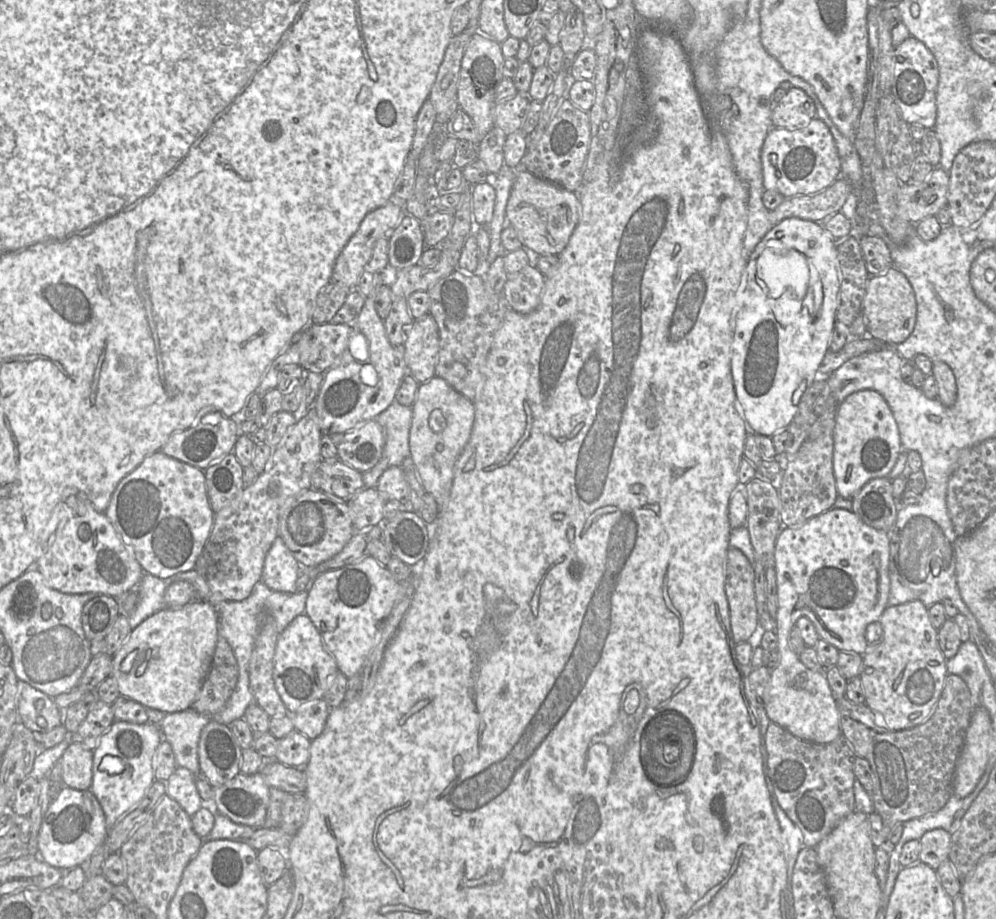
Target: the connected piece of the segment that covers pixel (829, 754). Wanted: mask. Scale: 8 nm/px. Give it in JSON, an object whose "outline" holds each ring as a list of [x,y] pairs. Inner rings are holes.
{"outline":[[[770,722],[765,737],[765,773],[770,777],[777,800],[801,830],[804,846],[815,848],[835,827],[855,811],[853,763],[857,755],[840,735],[830,743],[801,739]]]}

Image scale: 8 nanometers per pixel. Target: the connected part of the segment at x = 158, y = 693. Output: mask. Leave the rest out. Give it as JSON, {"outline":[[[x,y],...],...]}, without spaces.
{"outline":[[[195,600],[180,608],[164,607],[132,629],[122,647],[112,656],[113,677],[121,696],[143,707],[166,714],[192,708],[211,669],[214,651],[219,638],[219,616],[207,601]]]}

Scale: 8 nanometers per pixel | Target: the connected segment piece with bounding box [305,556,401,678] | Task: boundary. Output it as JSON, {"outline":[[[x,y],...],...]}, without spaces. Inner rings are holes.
{"outline":[[[373,557],[321,573],[306,600],[305,614],[311,619],[328,650],[336,660],[338,672],[348,678],[359,673],[377,642],[377,633],[399,596],[401,584]]]}

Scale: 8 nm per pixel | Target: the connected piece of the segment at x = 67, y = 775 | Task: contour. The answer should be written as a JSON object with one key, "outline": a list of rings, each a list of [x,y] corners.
{"outline":[[[70,743],[62,758],[63,785],[76,790],[89,790],[92,785],[93,751],[79,743]]]}

